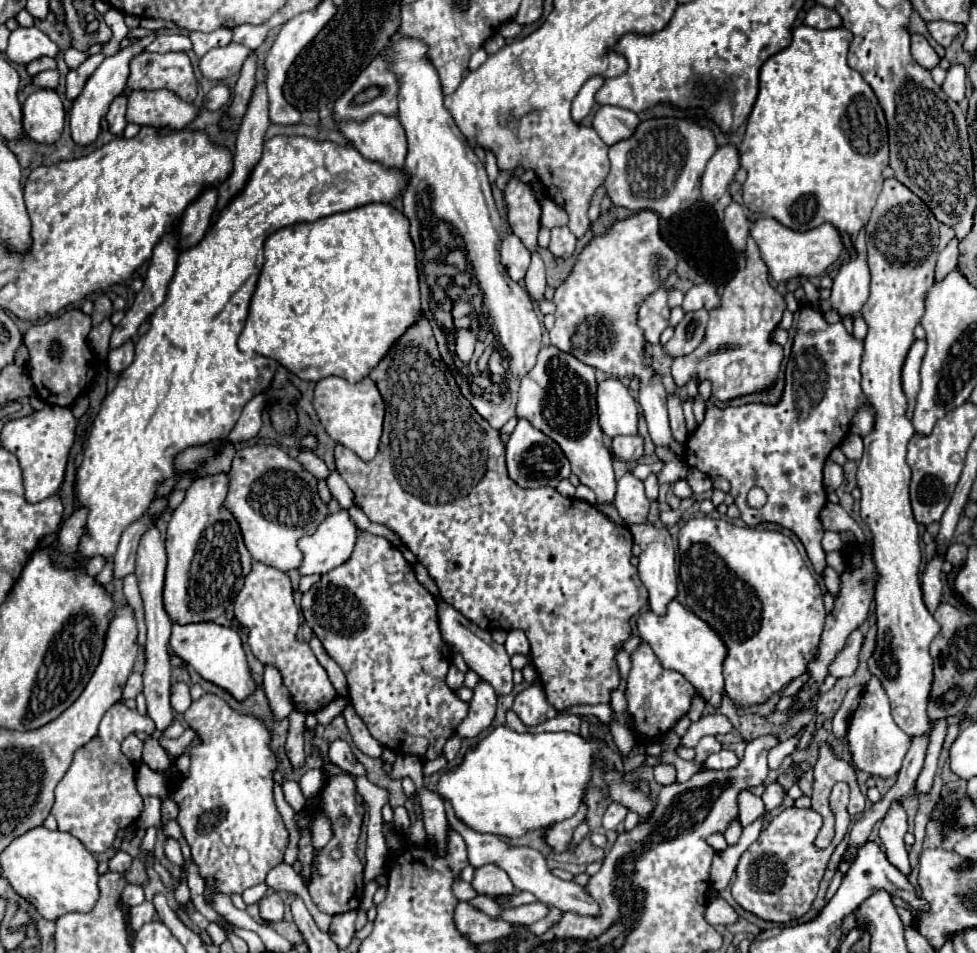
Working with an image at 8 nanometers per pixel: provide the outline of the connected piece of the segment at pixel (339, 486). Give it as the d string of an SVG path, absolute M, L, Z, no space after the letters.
M332 471L330 477L328 477L328 489L330 489L332 495L338 499L338 503L340 503L342 509L350 509L350 507L356 505L356 503L354 503L354 493L352 493L352 489L346 485L346 481L344 481L336 471Z

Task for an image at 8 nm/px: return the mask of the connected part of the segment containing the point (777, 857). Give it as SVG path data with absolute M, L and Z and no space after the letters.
M844 783L834 785L830 795L830 805L832 811L836 813L836 823L834 823L836 835L824 851L818 851L812 845L814 837L822 827L822 817L814 809L792 806L772 819L772 823L760 833L758 841L754 841L744 851L736 867L736 877L732 881L732 897L738 901L738 905L742 905L746 911L754 913L760 919L774 923L790 923L810 911L818 893L818 883L824 877L826 865L830 861L830 855L834 853L836 845L844 839L848 831L850 823L850 817L846 813L848 785Z

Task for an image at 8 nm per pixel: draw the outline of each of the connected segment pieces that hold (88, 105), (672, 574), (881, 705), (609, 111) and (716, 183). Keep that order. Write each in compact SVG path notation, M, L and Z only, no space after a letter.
M154 34L140 39L136 45L130 45L122 51L118 51L116 55L112 57L106 57L102 61L102 65L92 73L92 77L88 79L84 91L74 99L72 103L72 109L70 109L70 133L72 133L72 139L74 143L78 145L92 145L96 141L96 137L100 135L100 121L106 117L106 111L112 103L112 99L120 93L124 93L124 87L126 87L126 79L128 79L128 61L136 55L140 55L144 51L146 45L150 45L154 41L156 36Z
M650 523L644 525L632 525L630 527L634 541L640 545L642 553L640 553L640 579L646 585L648 593L650 593L650 609L656 615L666 615L668 603L676 599L678 595L678 573L676 563L676 549L673 545L672 537L668 533L666 527L656 527Z
M872 677L866 685L866 691L852 713L850 729L848 729L848 743L852 753L852 765L872 777L892 777L900 771L902 759L906 751L910 749L910 737L894 723L890 715L890 703L888 697L876 677Z
M616 105L598 107L592 119L592 127L596 129L596 133L602 137L606 145L614 145L616 141L628 139L634 133L638 123L640 119L634 111L628 111Z
M732 143L716 149L702 175L702 199L706 203L714 205L728 191L728 185L734 181L734 175L740 167L738 159L738 149Z

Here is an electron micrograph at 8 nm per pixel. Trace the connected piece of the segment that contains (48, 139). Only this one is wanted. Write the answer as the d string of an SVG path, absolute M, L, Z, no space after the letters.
M34 91L22 105L22 127L36 143L54 143L64 131L66 111L56 91Z

